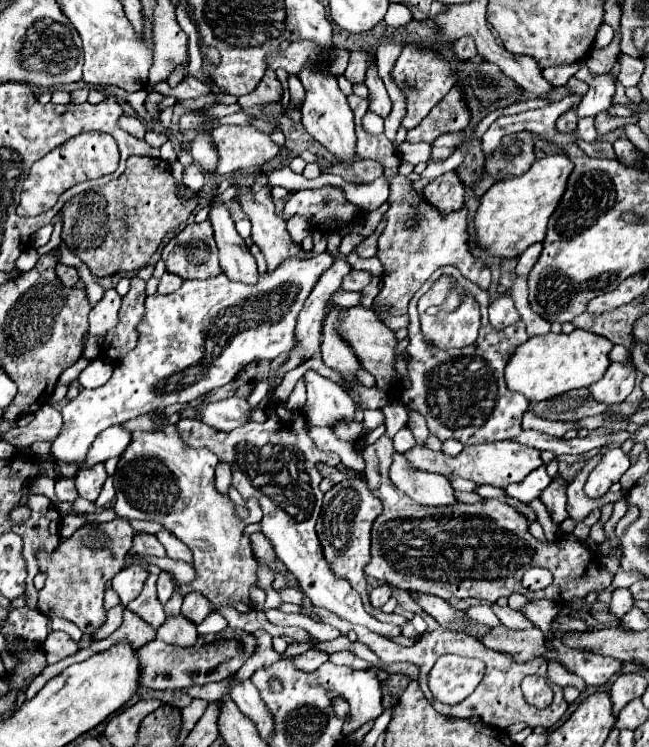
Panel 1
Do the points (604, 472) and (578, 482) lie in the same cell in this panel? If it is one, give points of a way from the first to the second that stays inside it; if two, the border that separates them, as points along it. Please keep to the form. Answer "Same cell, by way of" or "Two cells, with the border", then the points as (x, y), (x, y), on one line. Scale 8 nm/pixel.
Two cells, with the border (602, 453), (603, 457), (601, 457), (597, 467), (589, 473), (589, 478), (585, 483), (583, 491), (591, 499), (601, 498), (609, 491)

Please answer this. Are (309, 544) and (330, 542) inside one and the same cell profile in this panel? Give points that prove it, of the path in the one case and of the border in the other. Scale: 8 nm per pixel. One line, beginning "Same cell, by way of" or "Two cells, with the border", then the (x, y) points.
Two cells, with the border (320, 516), (317, 519), (315, 531), (317, 532), (317, 537), (319, 538), (319, 543), (321, 544), (323, 555), (327, 560), (328, 568), (331, 570)

